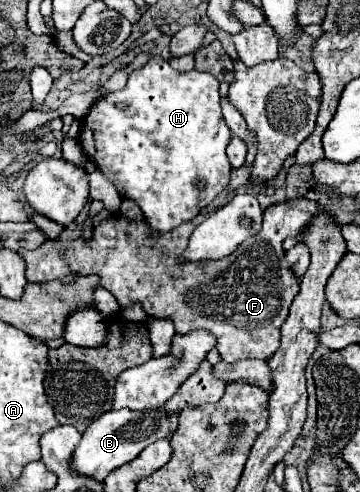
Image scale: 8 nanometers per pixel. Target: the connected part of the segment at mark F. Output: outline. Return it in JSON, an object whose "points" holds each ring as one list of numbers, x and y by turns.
{"points":[[304,197,288,199,268,207,264,211,264,225,256,241,254,237,244,241,244,245,240,245,234,255,228,255,220,261,180,261,180,253,184,253,188,237,196,229,196,223,192,221,182,223,168,233,158,233,158,237,152,239,154,231,148,227,146,221,128,221,120,213,112,213,98,227,94,227,94,237,90,237,89,241,82,238,82,224,72,222,79,228,74,231,73,237,65,234,65,227,57,241,48,240,34,251,20,249,18,255,26,261,28,283,48,283,54,279,64,279,68,275,80,273,84,265,84,275,98,275,100,287,110,291,122,309,140,301,150,317,172,319,176,333,190,333,196,329,206,329,214,333,218,337,216,349,222,361,236,363,242,359,268,359,272,357,272,353,276,353,280,345,280,325,284,325,292,299,300,291,300,279,296,279,292,269,288,269,288,261,284,261,286,251,282,249,282,241,286,237,300,237,300,233,304,233,304,225,312,221,312,213,316,213,316,209,320,209,318,203]]}

